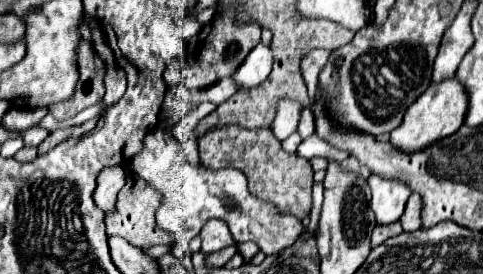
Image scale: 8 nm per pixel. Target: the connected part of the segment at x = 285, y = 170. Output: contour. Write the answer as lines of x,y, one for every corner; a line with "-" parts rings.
238,126
212,128
198,140
198,152
202,164
210,170
220,168
236,168
242,170
250,182
250,192
258,200
274,202
280,212
292,212
296,218
306,218
312,204
312,182
314,170
310,160
300,158
296,154
286,154
280,146
280,140
272,134
270,128
260,130
244,130

